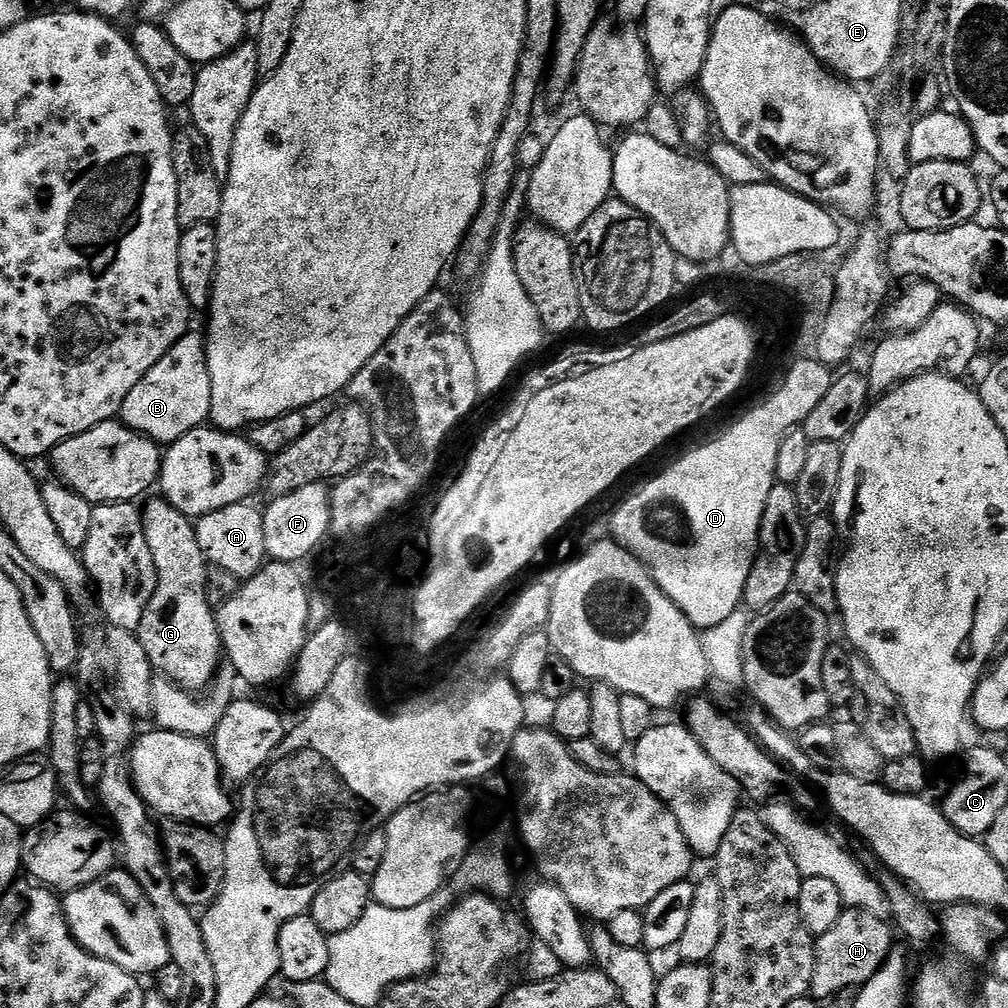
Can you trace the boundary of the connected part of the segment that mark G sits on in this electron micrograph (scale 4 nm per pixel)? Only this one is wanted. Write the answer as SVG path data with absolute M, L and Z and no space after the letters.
M163 498L151 500L152 499L149 499L147 501L147 503L149 502L148 505L143 505L142 515L144 517L144 533L146 534L146 540L150 542L150 550L154 554L154 566L156 567L156 592L153 594L151 602L148 603L148 609L146 610L146 614L142 618L142 622L140 623L140 627L138 629L140 644L146 650L146 654L150 658L153 669L155 669L159 675L161 672L161 674L164 675L163 679L165 681L171 682L173 685L177 686L177 688L184 689L185 692L200 694L203 693L200 691L202 691L203 688L215 678L216 667L218 667L220 664L220 656L222 660L220 622L217 613L214 611L214 604L212 608L211 602L208 601L208 592L210 593L210 565L208 561L204 559L204 551L202 550L202 546L198 546L198 538L196 537L196 530L193 521L189 519L189 517L183 516L183 514L181 514L180 511L175 508L175 506L168 503L167 500Z

